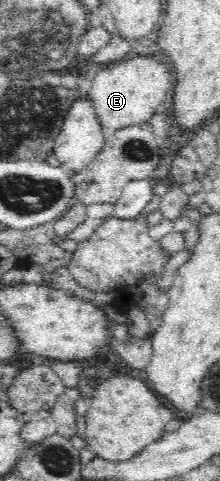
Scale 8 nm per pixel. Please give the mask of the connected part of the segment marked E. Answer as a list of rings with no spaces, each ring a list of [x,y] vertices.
[[[156,53],[148,57],[138,55],[128,60],[118,61],[94,76],[86,96],[93,107],[93,113],[96,114],[97,122],[104,131],[118,131],[124,127],[146,123],[156,109],[162,106],[164,95],[170,89],[170,77],[168,77],[170,71],[166,71],[166,67],[154,61],[152,57],[156,57]]]

